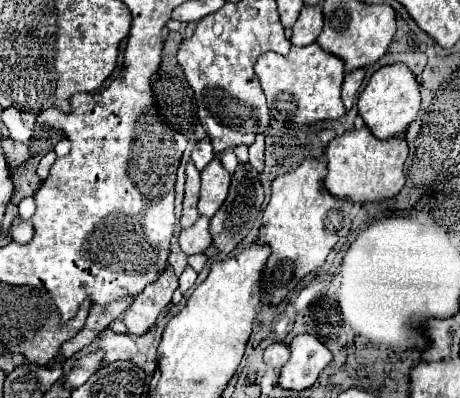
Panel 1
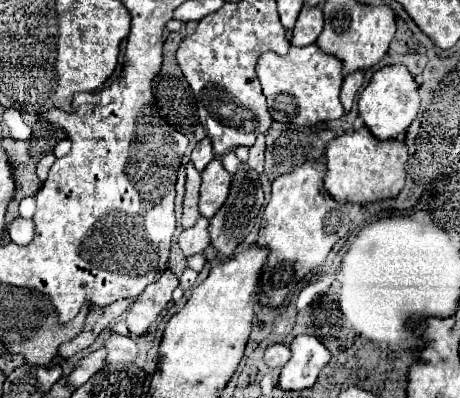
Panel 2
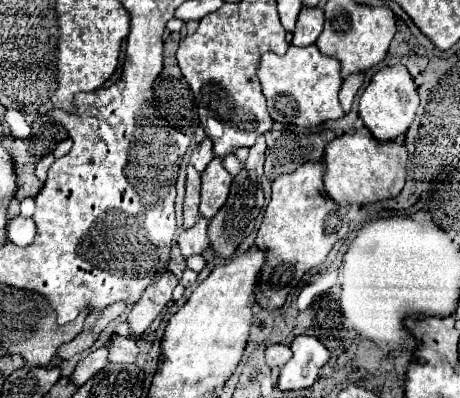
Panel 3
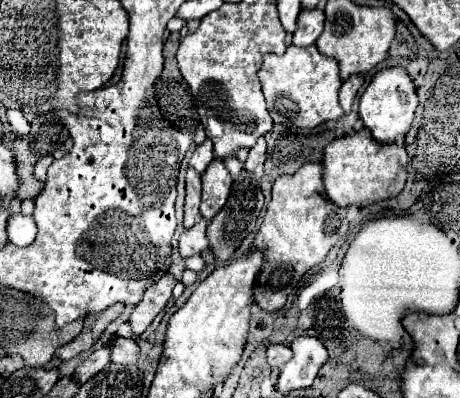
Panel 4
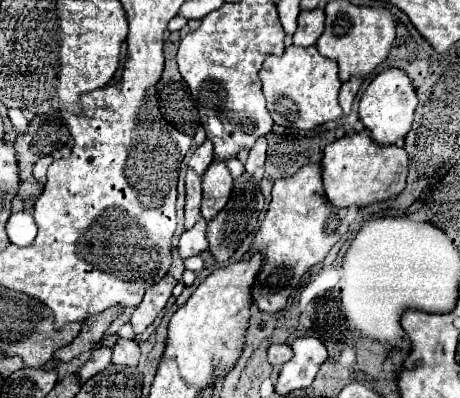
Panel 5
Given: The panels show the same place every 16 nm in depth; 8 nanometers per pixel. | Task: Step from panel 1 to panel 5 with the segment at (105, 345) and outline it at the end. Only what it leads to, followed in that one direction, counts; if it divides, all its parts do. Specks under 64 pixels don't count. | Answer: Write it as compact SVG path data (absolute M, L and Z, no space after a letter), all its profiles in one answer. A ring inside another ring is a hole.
M120 338L116 346L112 348L112 362L114 364L124 364L124 366L138 366L140 360L140 348L136 340L124 340Z

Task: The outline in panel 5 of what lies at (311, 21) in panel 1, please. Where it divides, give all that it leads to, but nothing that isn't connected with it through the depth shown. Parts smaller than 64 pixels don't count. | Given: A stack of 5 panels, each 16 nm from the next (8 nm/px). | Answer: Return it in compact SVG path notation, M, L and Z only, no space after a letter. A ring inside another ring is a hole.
M316 8L312 12L300 12L298 18L298 30L294 34L294 44L296 46L314 46L318 38L324 32L324 10Z

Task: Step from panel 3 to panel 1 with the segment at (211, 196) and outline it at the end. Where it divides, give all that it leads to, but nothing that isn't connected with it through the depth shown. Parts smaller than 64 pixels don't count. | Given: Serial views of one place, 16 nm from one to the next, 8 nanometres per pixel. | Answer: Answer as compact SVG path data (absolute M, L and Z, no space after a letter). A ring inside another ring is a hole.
M214 158L202 170L202 188L200 188L200 202L198 210L202 216L212 218L216 210L224 204L230 188L230 174L224 170L218 158Z

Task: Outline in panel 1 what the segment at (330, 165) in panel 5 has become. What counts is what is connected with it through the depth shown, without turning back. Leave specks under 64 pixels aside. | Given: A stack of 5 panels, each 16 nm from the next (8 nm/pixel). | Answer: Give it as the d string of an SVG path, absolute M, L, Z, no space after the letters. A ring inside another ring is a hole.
M366 126L346 132L326 146L328 174L324 178L326 190L338 200L350 202L378 202L394 198L404 186L404 162L408 158L408 144L402 138L378 140Z

